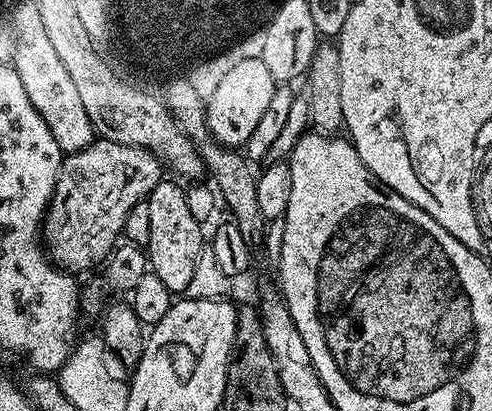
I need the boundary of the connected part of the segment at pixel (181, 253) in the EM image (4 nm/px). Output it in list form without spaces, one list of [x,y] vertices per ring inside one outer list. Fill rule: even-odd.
[[[162,181],[154,185],[148,194],[146,202],[150,209],[150,241],[146,244],[146,254],[150,271],[166,285],[166,289],[173,293],[184,293],[190,285],[190,277],[194,277],[194,265],[200,252],[205,250],[206,235],[200,232],[203,231],[201,223],[194,221],[194,216],[186,206],[185,188],[179,182],[176,183]]]

